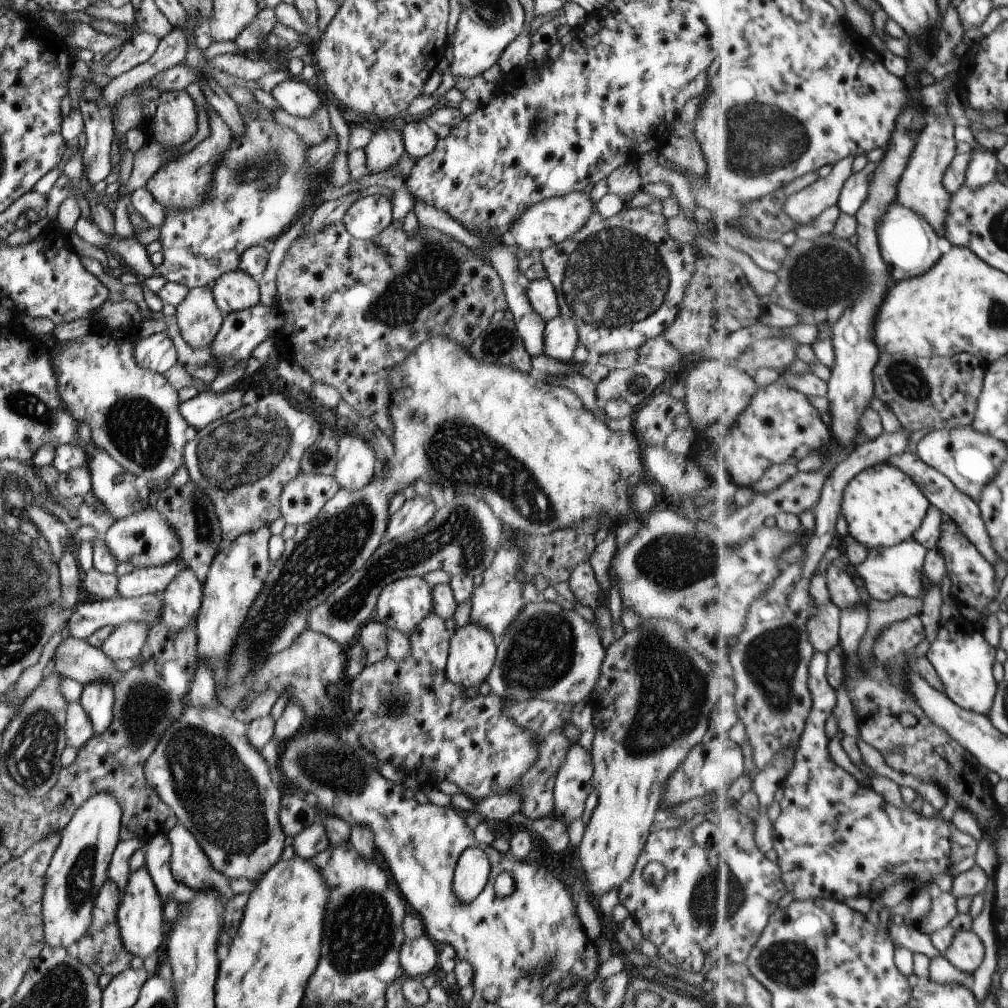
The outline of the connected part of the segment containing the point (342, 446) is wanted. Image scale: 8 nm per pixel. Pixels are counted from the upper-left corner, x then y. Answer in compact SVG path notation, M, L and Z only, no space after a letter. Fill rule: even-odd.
M344 436L339 440L338 462L333 474L339 486L346 490L362 490L376 480L378 467L376 453L362 436Z

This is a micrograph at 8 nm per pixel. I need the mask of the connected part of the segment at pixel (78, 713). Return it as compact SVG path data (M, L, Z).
M80 702L69 703L66 709L66 747L80 749L94 736L94 728L90 716L82 708Z

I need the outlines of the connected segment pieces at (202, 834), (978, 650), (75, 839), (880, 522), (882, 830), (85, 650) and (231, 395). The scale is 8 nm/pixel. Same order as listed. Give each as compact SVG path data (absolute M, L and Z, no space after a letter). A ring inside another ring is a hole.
M185 702L178 720L164 732L156 750L144 767L145 780L158 793L177 819L200 843L210 864L228 880L247 878L259 881L284 852L286 835L279 820L281 792L272 781L270 767L250 742L248 724L232 716L222 716L215 707L196 708Z
M962 618L960 621L949 620L940 628L938 640L932 643L928 651L928 658L932 660L936 672L944 680L948 688L946 694L960 706L990 716L996 696L998 685L994 676L996 666L996 652L998 647L989 644L983 633L969 627L969 620Z
M100 792L92 796L80 806L70 819L70 822L60 833L60 844L52 856L52 860L46 871L46 884L43 892L41 917L44 927L44 938L48 946L52 948L65 948L72 951L74 945L86 934L86 930L92 924L92 911L94 902L100 894L100 888L108 879L108 866L110 858L120 840L120 824L122 822L122 808L112 793Z
M886 463L872 466L854 477L846 487L842 508L849 523L850 534L869 549L874 549L898 546L913 540L926 522L932 505L930 498L910 474L894 464Z
M817 651L816 656L813 658L812 669L811 669L811 681L810 686L814 694L814 710L810 720L808 721L808 728L802 736L802 742L799 751L797 751L797 762L795 768L790 773L790 776L784 782L785 787L785 798L781 802L783 806L783 813L780 816L780 820L774 823L774 840L775 850L779 855L780 866L784 870L784 878L786 884L788 884L788 890L790 890L791 900L814 900L814 898L836 898L836 900L842 900L846 902L848 898L860 898L860 896L867 896L870 899L876 899L877 897L884 896L890 888L894 888L898 882L911 881L914 882L917 887L917 892L920 892L923 888L926 888L928 884L934 883L938 874L944 874L950 872L950 864L952 864L952 830L953 823L950 824L948 820L944 820L942 816L936 816L934 818L926 818L924 814L920 812L914 812L910 805L908 808L898 808L894 804L890 804L888 799L884 798L882 794L876 792L872 788L864 788L858 782L858 778L854 774L850 774L848 770L844 770L842 766L838 766L830 755L830 741L831 738L826 734L826 722L831 716L835 716L835 711L838 706L838 691L830 684L829 681L829 669L830 654L824 654L824 652Z
M72 635L59 643L53 658L55 671L82 685L90 682L114 685L121 682L124 673L116 669L100 646L93 646L87 640Z
M208 388L195 398L179 404L179 411L189 426L199 431L206 428L208 424L242 408L244 393L242 390L232 388L226 388L222 392L214 392Z

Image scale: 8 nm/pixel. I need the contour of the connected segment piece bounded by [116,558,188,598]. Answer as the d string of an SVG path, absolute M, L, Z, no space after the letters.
M176 558L170 564L145 569L135 569L120 577L116 592L122 598L141 597L147 594L162 592L168 588L168 584L176 578L180 570L186 570L186 562L182 558Z

